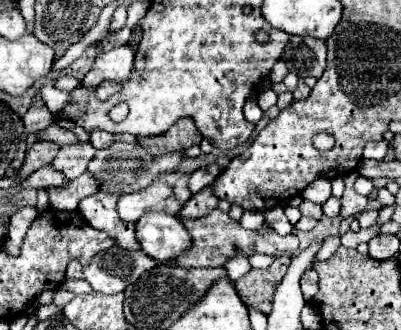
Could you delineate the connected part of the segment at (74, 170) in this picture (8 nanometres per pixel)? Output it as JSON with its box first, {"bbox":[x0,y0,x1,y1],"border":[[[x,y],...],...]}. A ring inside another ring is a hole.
{"bbox":[52,143,96,180],"border":[[[72,143],[60,147],[56,159],[52,161],[52,167],[63,173],[69,180],[82,175],[87,169],[88,161],[96,155],[96,149],[92,143]]]}

